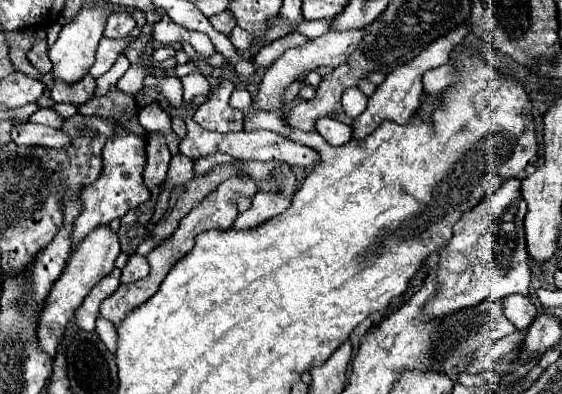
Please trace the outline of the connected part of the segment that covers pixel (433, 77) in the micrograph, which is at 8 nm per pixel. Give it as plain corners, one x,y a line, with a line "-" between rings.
442,65
442,67
436,67
428,73
424,73
422,81
424,81
424,91
428,95
436,95
442,89
446,89
452,81
456,81
456,73
454,73
452,65

